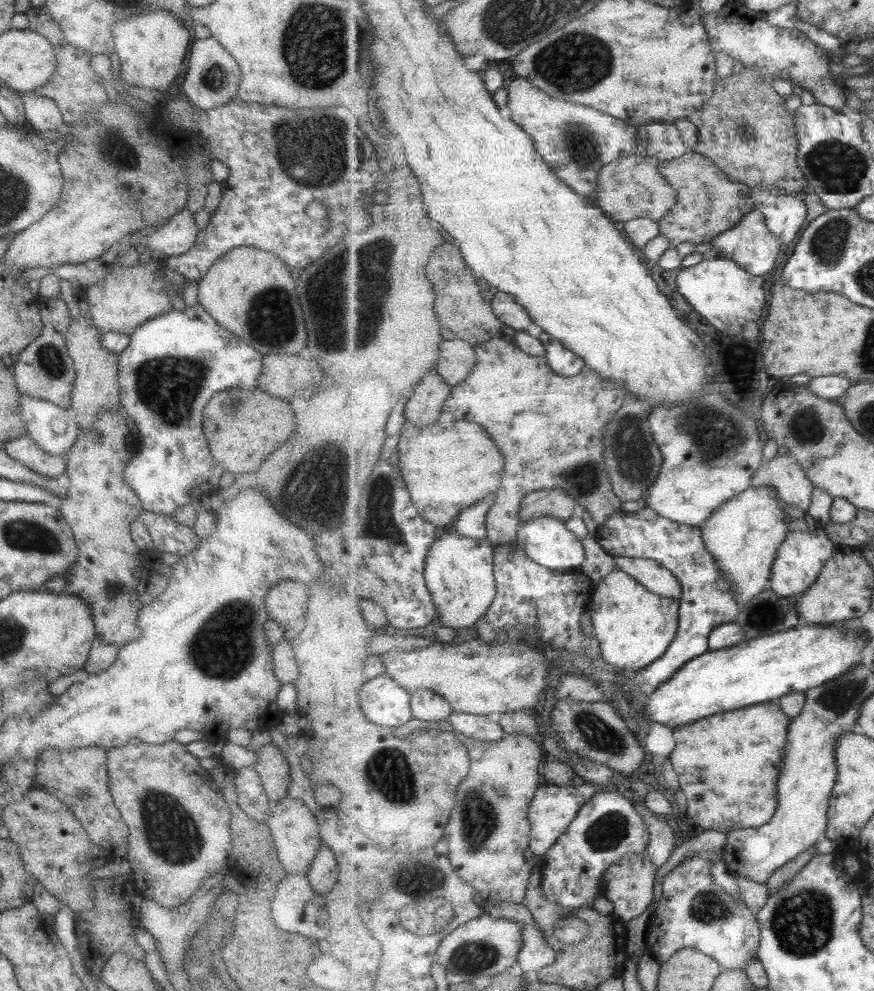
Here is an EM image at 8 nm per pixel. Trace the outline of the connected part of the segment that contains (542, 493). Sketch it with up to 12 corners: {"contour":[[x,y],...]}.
{"contour":[[565,489],[531,492],[521,502],[521,523],[551,516],[566,523],[579,513]]}

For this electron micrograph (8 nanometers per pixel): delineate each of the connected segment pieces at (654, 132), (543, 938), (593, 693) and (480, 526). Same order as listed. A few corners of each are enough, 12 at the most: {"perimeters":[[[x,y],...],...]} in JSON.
{"perimeters":[[[645,124],[639,132],[661,161],[681,158],[686,147],[675,124]],[[523,924],[518,964],[524,974],[555,964],[557,952],[547,935]],[[577,674],[560,678],[556,703],[565,698],[601,703],[596,681]],[[496,495],[463,509],[455,532],[474,540],[488,539],[487,514]]]}

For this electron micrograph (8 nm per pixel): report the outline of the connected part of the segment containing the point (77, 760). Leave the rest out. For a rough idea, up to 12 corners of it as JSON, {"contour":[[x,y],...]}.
{"contour":[[106,750],[37,754],[32,788],[59,800],[93,844],[123,858],[128,828]]}

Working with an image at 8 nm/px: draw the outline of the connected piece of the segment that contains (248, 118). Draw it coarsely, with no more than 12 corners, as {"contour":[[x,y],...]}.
{"contour":[[235,96],[161,119],[229,169],[189,282],[235,247],[306,268],[377,211],[358,108]]}

